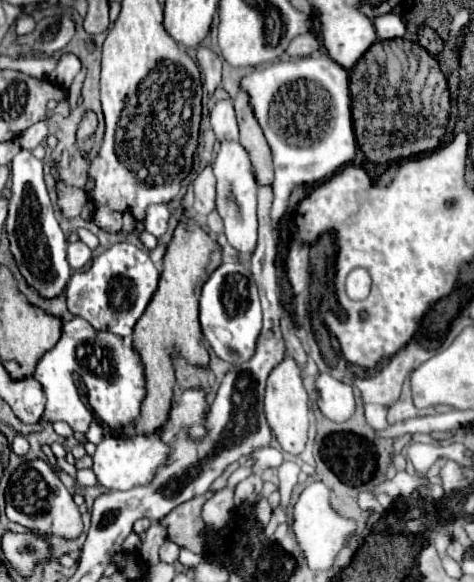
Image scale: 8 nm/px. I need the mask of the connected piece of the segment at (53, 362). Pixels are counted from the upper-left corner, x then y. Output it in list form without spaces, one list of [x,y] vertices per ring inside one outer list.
[[[74,317],[62,327],[58,349],[52,347],[44,353],[32,377],[40,381],[46,393],[44,417],[48,421],[66,421],[74,431],[84,433],[94,419],[94,413],[80,401],[74,375],[80,375],[88,387],[102,389],[102,393],[98,393],[98,389],[90,389],[88,393],[90,407],[102,423],[112,429],[122,429],[126,423],[136,421],[140,403],[144,399],[144,373],[138,355],[132,347],[126,347],[120,337],[108,331],[96,331],[88,321],[80,317]]]

